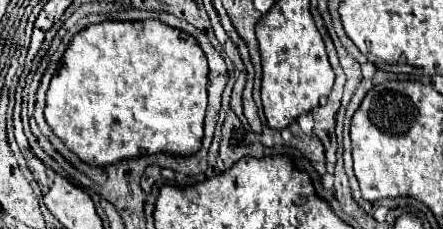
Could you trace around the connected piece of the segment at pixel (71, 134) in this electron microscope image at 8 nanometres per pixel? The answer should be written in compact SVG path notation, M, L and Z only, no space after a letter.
M159 20L89 24L71 40L57 74L51 78L45 120L63 144L91 166L167 152L191 156L201 148L207 108L207 60L195 38Z

